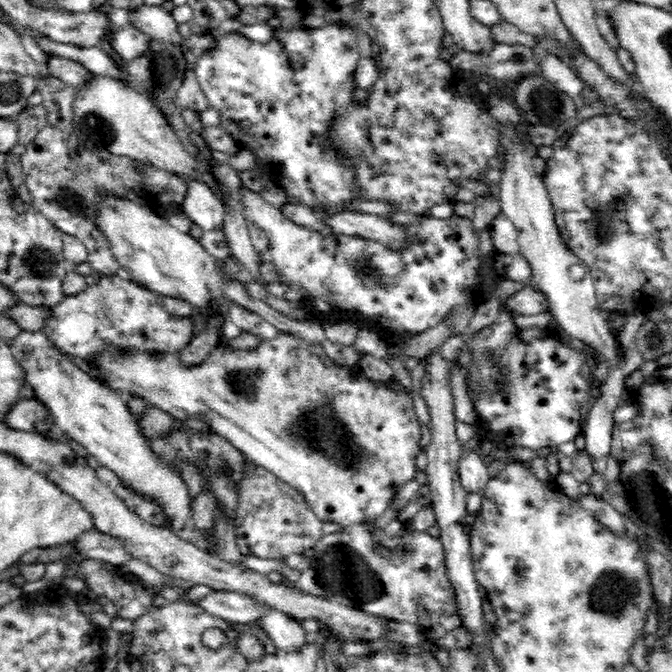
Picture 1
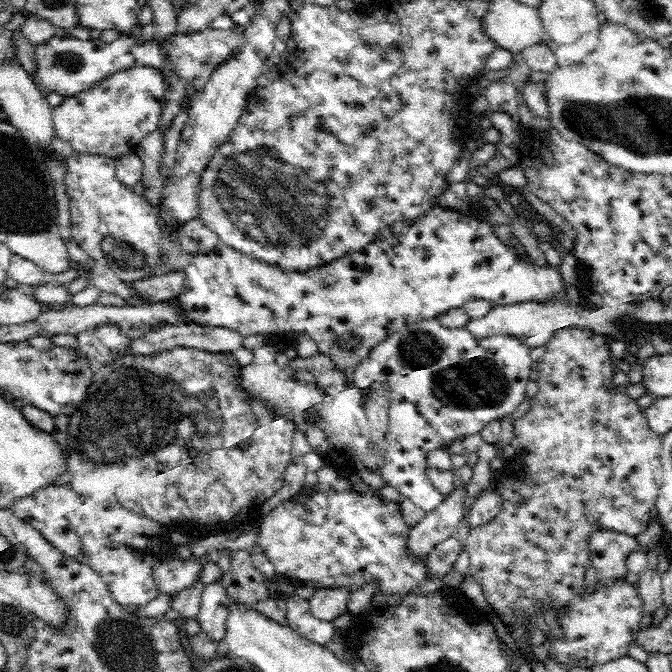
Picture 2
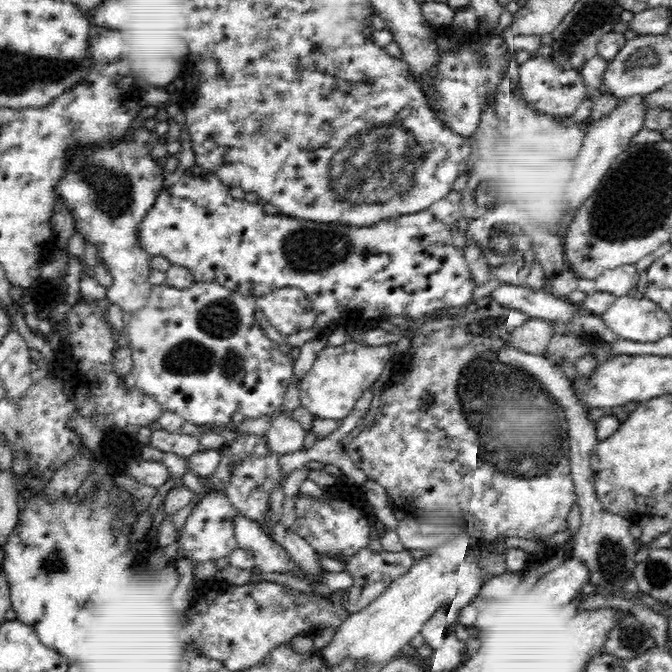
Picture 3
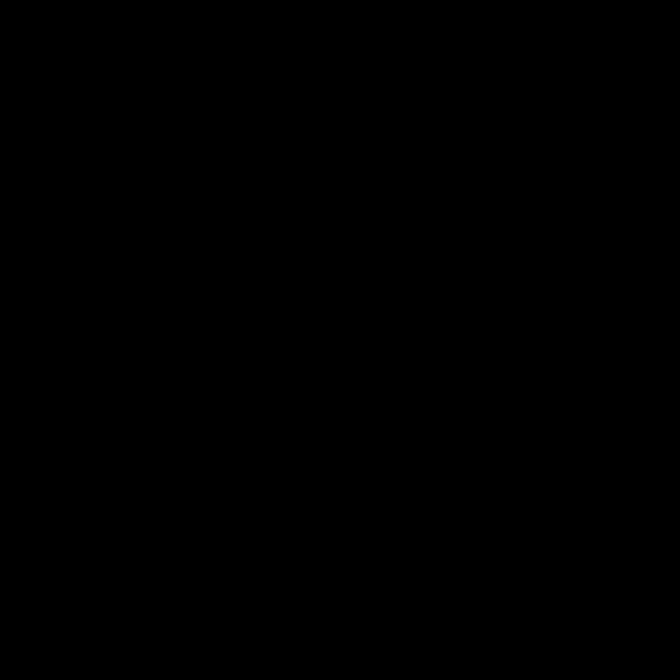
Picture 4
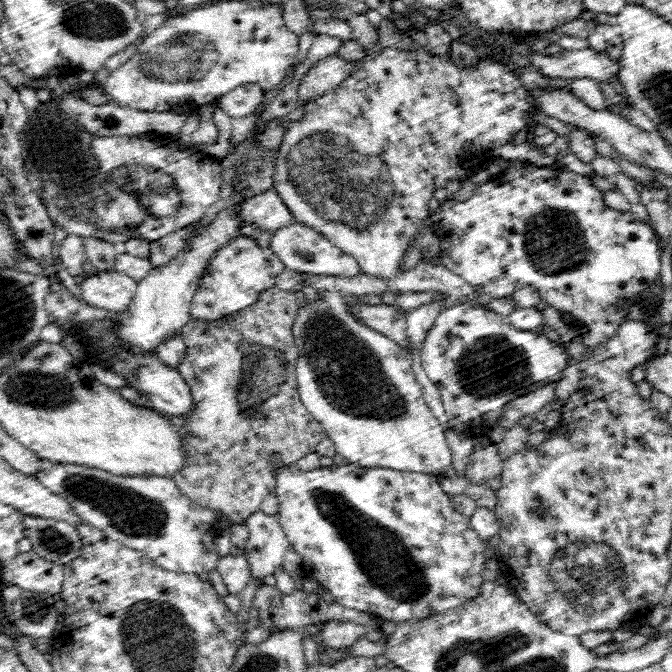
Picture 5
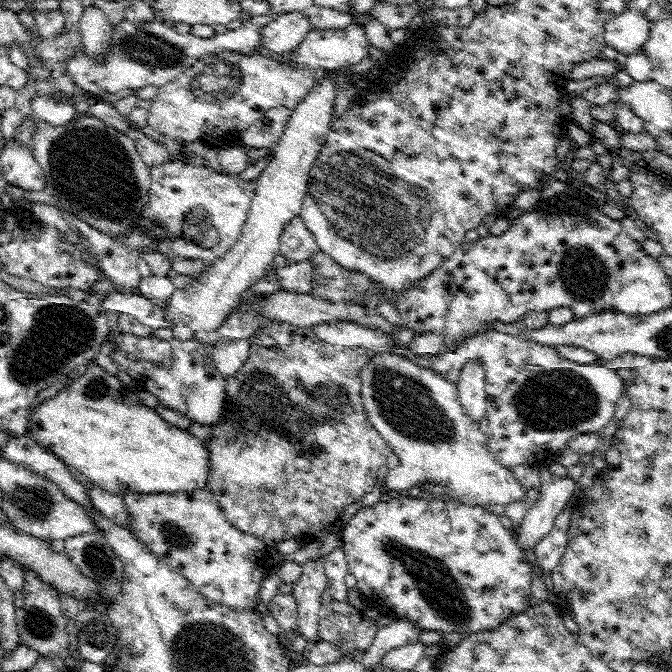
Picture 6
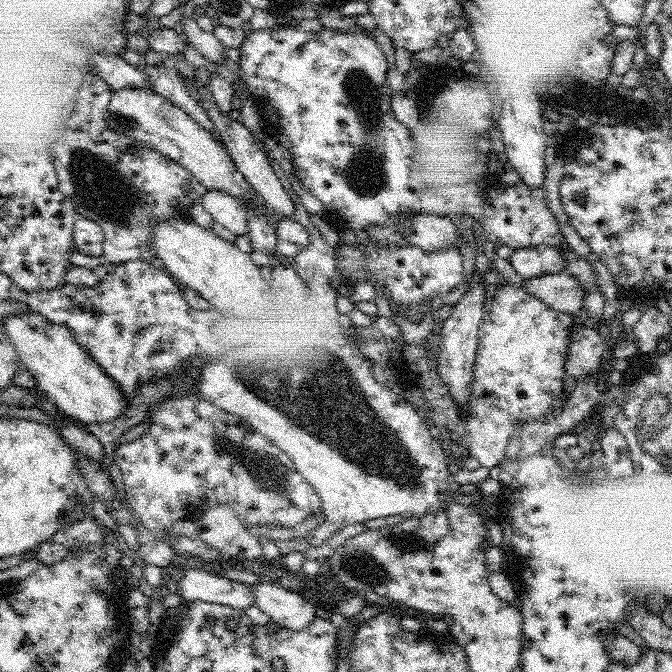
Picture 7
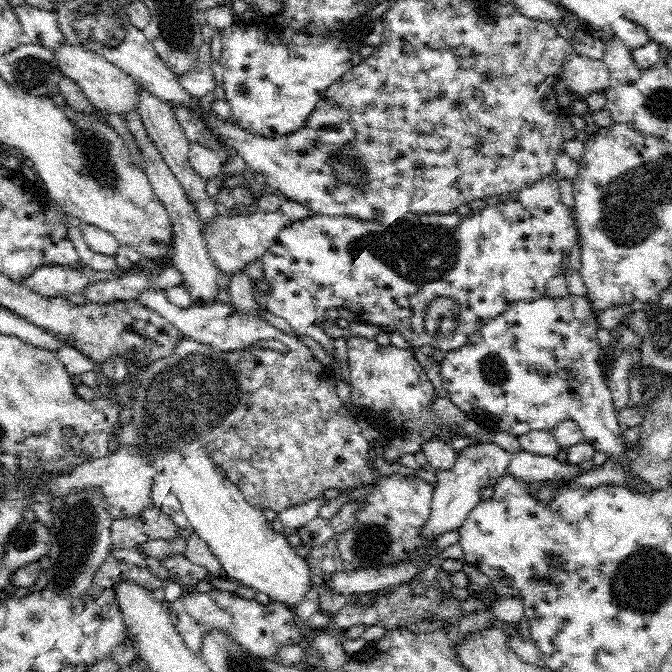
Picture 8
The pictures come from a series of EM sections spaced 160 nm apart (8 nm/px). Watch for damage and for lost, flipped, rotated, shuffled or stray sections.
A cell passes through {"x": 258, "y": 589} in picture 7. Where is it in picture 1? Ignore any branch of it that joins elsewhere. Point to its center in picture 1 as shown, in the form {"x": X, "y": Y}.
{"x": 288, "y": 633}

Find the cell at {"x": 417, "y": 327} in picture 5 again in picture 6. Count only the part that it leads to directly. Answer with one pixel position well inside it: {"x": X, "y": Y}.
{"x": 471, "y": 390}

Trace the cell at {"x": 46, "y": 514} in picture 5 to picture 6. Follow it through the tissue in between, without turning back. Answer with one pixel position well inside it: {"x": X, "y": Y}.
{"x": 37, "y": 507}

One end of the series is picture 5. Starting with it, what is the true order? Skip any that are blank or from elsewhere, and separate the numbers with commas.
5, 6, 2, 3, 8, 1, 7

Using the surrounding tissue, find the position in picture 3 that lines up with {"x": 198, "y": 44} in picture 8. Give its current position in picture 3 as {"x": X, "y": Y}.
{"x": 535, "y": 73}

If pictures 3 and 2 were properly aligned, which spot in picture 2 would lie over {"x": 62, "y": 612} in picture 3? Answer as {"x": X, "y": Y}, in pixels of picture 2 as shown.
{"x": 589, "y": 646}

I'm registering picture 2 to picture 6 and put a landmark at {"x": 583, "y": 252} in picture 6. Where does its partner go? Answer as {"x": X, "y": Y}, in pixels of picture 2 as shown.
{"x": 485, "y": 246}

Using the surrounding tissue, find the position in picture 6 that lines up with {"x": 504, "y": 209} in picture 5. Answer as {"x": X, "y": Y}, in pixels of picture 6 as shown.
{"x": 533, "y": 238}

